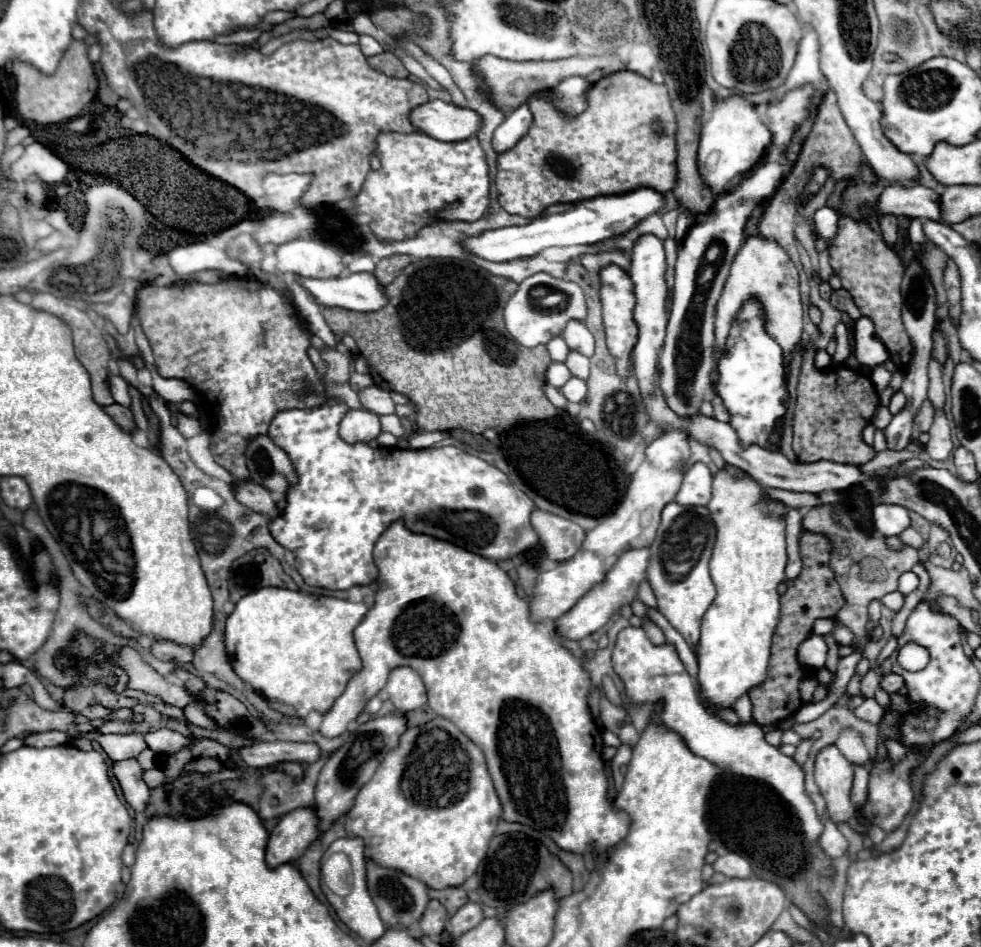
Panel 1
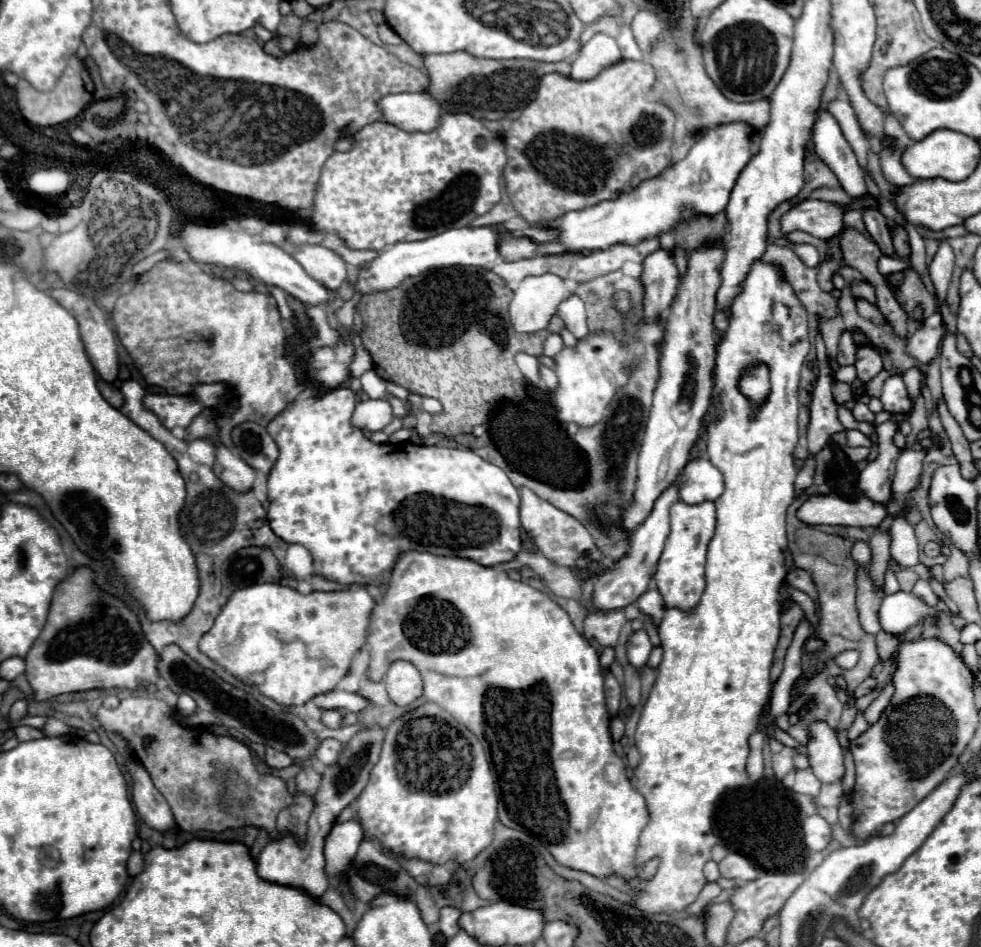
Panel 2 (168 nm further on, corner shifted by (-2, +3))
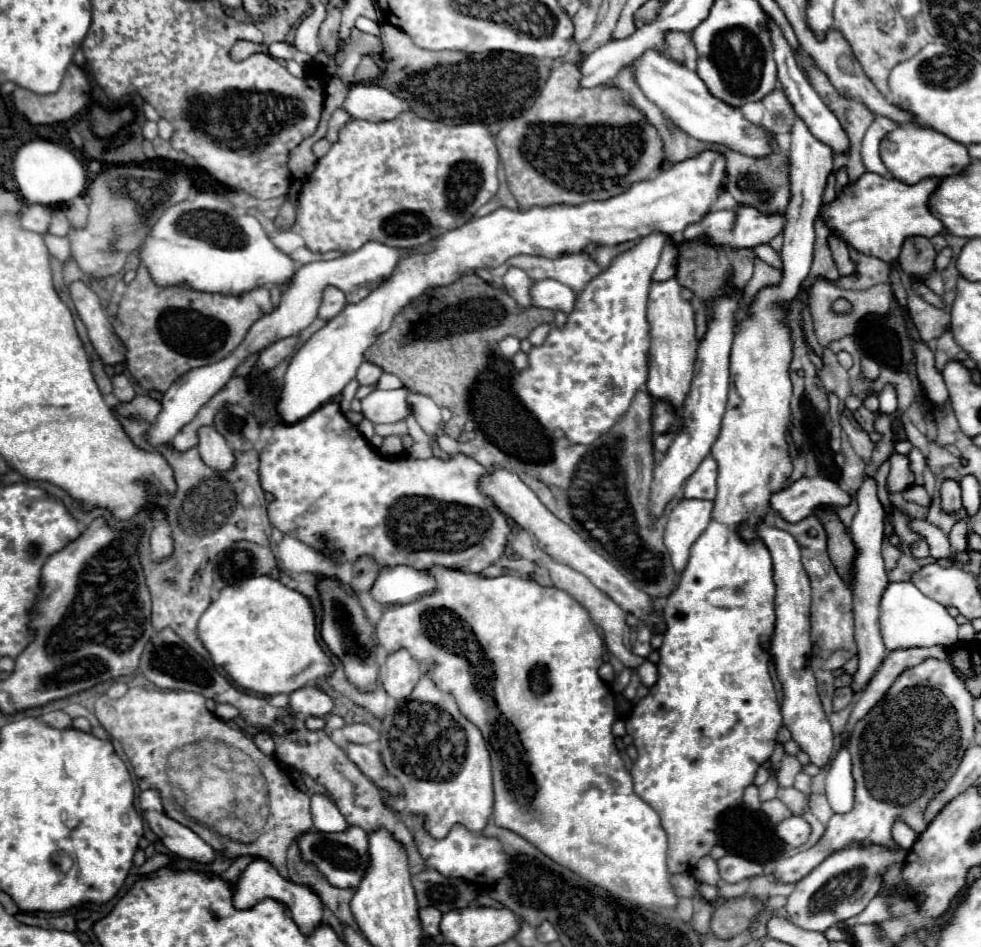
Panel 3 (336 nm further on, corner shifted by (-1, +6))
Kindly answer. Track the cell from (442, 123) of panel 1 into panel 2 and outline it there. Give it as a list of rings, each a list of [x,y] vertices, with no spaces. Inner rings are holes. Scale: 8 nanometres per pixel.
[[[398,93],[378,101],[384,121],[404,131],[432,131],[440,123],[440,105],[428,93]]]

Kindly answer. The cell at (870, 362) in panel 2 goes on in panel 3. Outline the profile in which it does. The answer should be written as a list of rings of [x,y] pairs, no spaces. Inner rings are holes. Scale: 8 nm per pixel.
[[[863,358],[863,360],[861,360],[861,372],[863,372],[863,376],[867,376],[867,378],[877,378],[877,374],[879,374],[879,364],[877,364],[873,358]]]

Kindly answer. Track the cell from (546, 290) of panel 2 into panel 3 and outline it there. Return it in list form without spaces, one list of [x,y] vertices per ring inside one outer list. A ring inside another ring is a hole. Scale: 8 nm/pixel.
[[[509,268],[503,276],[503,284],[507,288],[507,294],[519,304],[519,308],[529,308],[531,304],[531,284],[533,278],[521,268]]]

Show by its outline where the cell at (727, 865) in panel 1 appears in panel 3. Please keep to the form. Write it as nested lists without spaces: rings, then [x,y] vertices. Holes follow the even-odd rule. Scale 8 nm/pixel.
[[[727,854],[723,856],[721,860],[717,860],[717,866],[719,866],[719,874],[725,882],[741,882],[745,878],[751,878],[751,876],[757,876],[757,874],[763,874],[763,868],[757,864],[757,862],[749,862],[741,856],[735,856],[735,854]]]

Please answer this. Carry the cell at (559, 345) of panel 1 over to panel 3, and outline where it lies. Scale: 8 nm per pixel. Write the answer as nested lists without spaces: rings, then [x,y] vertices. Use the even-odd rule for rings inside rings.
[[[541,324],[541,326],[537,326],[533,332],[531,332],[531,336],[529,336],[529,342],[533,344],[533,346],[539,346],[539,344],[543,344],[543,340],[547,338],[547,332],[551,330],[551,324]]]

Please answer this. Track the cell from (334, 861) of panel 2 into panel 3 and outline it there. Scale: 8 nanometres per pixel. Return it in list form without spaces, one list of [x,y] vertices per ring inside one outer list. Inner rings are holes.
[[[323,794],[311,796],[311,814],[313,814],[313,828],[317,832],[345,832],[349,828],[347,820],[343,820],[343,814],[329,800],[329,796]]]

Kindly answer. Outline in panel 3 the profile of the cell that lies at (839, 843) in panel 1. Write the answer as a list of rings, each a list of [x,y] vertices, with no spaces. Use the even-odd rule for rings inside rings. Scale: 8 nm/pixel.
[[[791,816],[777,824],[777,834],[787,846],[801,846],[811,836],[811,824],[803,816]]]

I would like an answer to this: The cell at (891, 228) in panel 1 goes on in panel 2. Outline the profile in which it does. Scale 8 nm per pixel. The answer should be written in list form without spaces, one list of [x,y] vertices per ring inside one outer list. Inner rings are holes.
[[[904,229],[896,231],[896,235],[892,237],[894,239],[894,249],[896,249],[896,255],[898,257],[904,257],[908,259],[910,257],[910,245],[908,245],[908,233]]]

